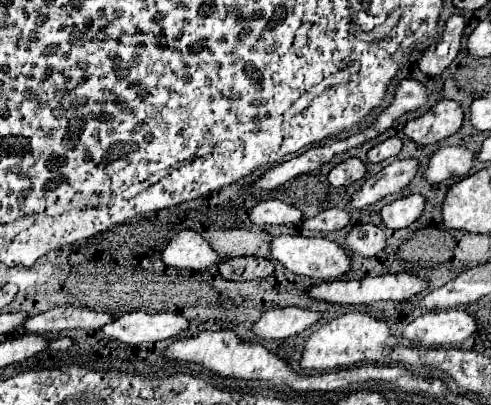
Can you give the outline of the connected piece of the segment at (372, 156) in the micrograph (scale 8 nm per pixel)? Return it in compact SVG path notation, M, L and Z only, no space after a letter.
M390 137L390 139L374 145L372 149L368 149L366 157L368 157L368 161L372 161L372 163L380 163L380 161L384 161L384 159L388 159L388 157L398 155L400 149L402 149L402 141L400 141L398 137Z

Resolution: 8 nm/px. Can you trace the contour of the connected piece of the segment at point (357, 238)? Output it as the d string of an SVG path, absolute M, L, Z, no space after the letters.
M354 225L352 231L346 235L348 251L362 257L374 257L378 251L384 249L384 245L384 231L376 225Z

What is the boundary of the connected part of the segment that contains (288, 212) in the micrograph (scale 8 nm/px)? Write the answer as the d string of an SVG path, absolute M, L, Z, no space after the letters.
M268 199L260 201L250 211L250 221L254 225L292 225L302 221L302 211L292 205L286 205L284 201Z

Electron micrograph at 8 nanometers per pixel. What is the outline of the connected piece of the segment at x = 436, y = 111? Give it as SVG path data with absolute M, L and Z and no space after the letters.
M442 99L428 113L408 119L404 125L404 135L418 145L438 143L454 135L462 125L464 113L456 101Z

